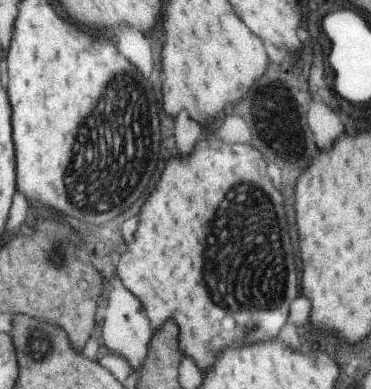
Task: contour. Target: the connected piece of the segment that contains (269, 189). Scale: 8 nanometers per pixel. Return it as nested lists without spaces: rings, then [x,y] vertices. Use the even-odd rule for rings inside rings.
[[[200,142],[190,158],[178,158],[166,164],[140,218],[142,226],[138,224],[134,242],[121,255],[117,274],[136,298],[140,296],[148,318],[154,316],[154,330],[166,318],[174,318],[182,326],[183,356],[192,358],[200,370],[208,370],[228,346],[242,346],[242,342],[250,346],[278,336],[286,324],[290,304],[298,296],[298,268],[290,244],[284,198],[272,186],[258,150],[248,144],[216,148],[214,144]],[[148,242],[152,242],[154,254],[158,254],[154,258],[156,264],[148,264]]]

